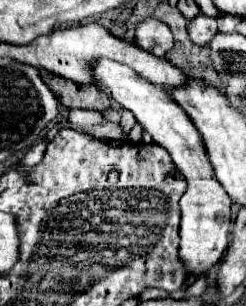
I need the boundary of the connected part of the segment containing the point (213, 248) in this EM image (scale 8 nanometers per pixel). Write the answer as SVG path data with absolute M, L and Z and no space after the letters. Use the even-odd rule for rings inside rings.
M98 58L92 64L94 82L106 90L122 108L130 110L134 118L142 124L142 128L152 136L152 140L168 150L176 170L186 180L186 192L180 198L182 208L182 222L180 222L180 252L178 258L184 264L188 276L200 278L204 276L214 264L220 262L224 250L230 244L230 196L222 188L222 184L214 178L212 166L206 158L206 150L202 146L202 136L198 134L196 126L190 122L190 116L164 92L164 88L148 82L146 78L138 76L130 66Z

